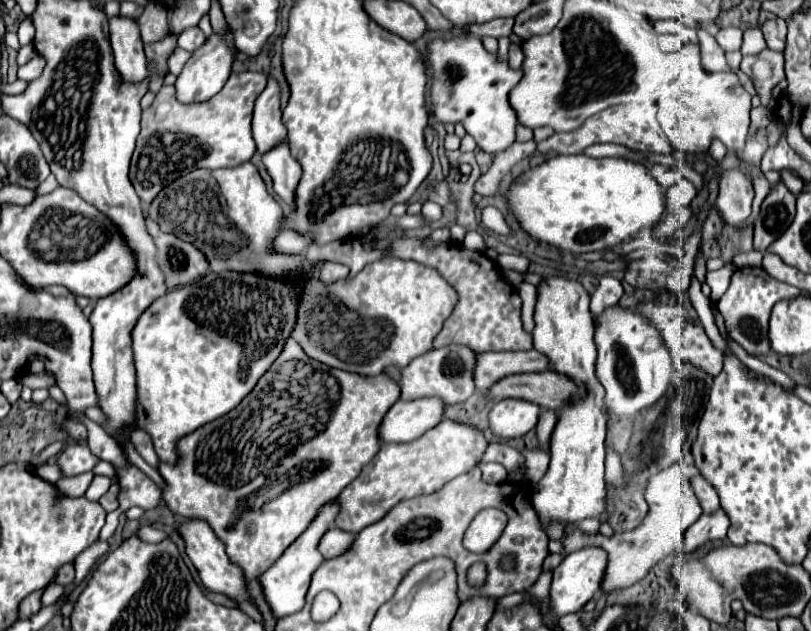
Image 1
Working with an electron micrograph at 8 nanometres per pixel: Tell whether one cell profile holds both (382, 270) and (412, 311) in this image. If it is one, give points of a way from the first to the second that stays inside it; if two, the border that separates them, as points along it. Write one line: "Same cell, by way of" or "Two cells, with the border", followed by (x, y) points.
Same cell, by way of (374, 285), (393, 314), (406, 318)

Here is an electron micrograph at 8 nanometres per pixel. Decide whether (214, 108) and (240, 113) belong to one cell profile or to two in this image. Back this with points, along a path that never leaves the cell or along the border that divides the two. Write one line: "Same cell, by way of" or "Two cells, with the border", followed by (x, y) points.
Same cell, by way of (229, 105)

